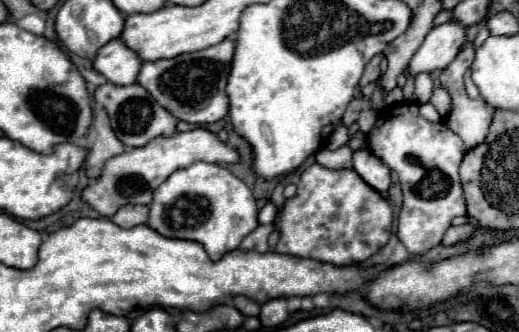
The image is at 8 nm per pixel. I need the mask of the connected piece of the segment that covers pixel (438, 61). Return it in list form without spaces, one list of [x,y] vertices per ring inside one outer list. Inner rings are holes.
[[[448,21],[444,25],[434,27],[426,35],[424,43],[414,53],[414,57],[410,59],[408,69],[398,77],[398,87],[404,87],[404,83],[408,81],[408,75],[416,77],[418,73],[432,73],[432,71],[446,69],[448,63],[456,59],[464,41],[466,41],[464,27],[458,23]]]

